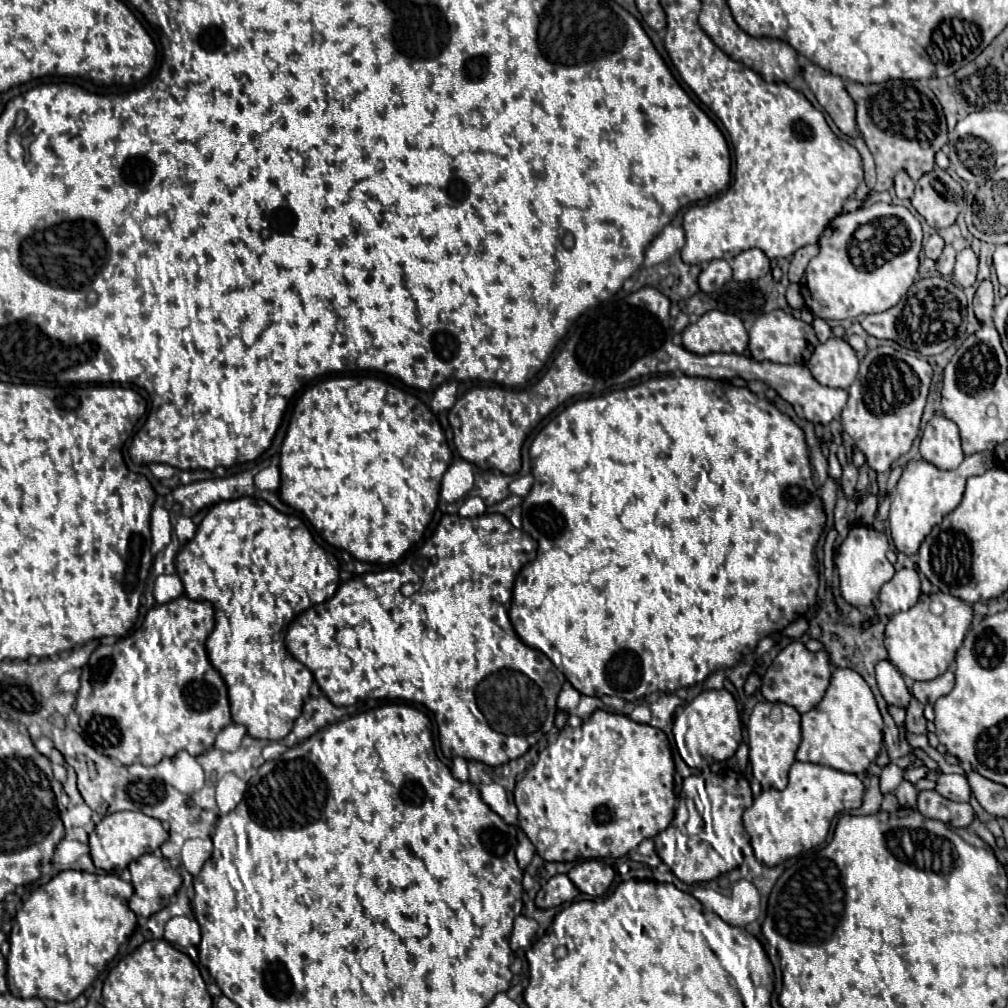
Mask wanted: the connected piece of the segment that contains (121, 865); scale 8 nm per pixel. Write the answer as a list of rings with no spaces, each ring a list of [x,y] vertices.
[[[117,811],[111,815],[105,815],[95,829],[89,833],[89,847],[91,847],[91,859],[99,871],[107,873],[121,873],[131,861],[145,853],[153,853],[169,839],[169,833],[161,825],[159,819],[147,817],[139,811]]]

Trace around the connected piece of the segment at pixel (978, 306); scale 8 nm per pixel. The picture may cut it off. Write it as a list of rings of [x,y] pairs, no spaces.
[[[983,281],[977,287],[975,299],[973,299],[973,311],[975,311],[975,317],[979,323],[991,321],[991,315],[993,315],[993,285],[991,285],[991,281]]]

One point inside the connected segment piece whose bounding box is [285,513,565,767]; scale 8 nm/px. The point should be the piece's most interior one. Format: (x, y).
(451, 646)

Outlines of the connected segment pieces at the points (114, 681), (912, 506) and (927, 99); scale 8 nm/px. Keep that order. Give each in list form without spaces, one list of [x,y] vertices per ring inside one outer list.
[[[183,595],[171,603],[151,607],[139,631],[119,639],[115,645],[99,645],[81,669],[81,689],[75,703],[85,741],[97,753],[113,757],[123,765],[157,765],[179,751],[189,751],[189,755],[197,757],[211,749],[217,735],[231,723],[227,685],[209,663],[205,651],[205,639],[213,625],[213,605]]]
[[[981,451],[981,453],[969,455],[957,469],[951,469],[951,471],[939,469],[925,459],[911,459],[903,467],[903,475],[901,475],[901,479],[897,483],[897,491],[895,491],[897,495],[891,501],[891,511],[889,511],[889,519],[887,519],[897,551],[901,551],[905,555],[915,555],[921,541],[929,535],[929,531],[937,523],[941,523],[941,519],[961,503],[961,497],[965,493],[965,481],[971,475],[981,475],[991,467],[995,467],[995,455],[991,451]]]
[[[845,81],[845,89],[857,103],[857,129],[875,157],[877,183],[871,193],[887,191],[901,169],[917,181],[935,167],[933,157],[947,143],[947,125],[941,105],[925,81],[885,81],[877,85]]]

